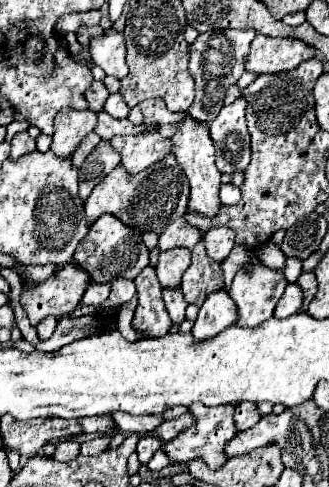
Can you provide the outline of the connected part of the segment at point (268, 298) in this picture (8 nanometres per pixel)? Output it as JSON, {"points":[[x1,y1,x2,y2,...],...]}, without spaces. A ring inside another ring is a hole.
{"points":[[255,265,251,273,239,271,233,279,229,295,237,305,239,327,257,327,273,315,277,301,287,287,283,271,269,269,265,265]]}

